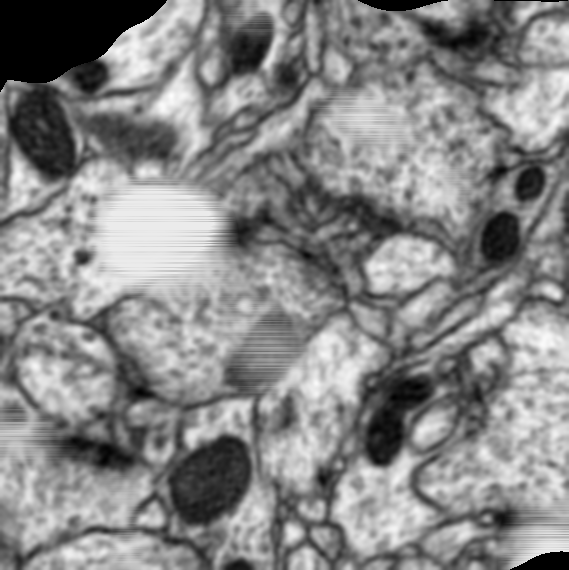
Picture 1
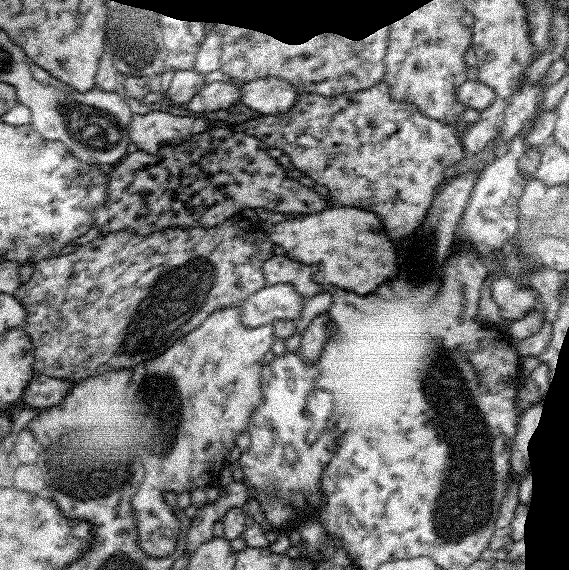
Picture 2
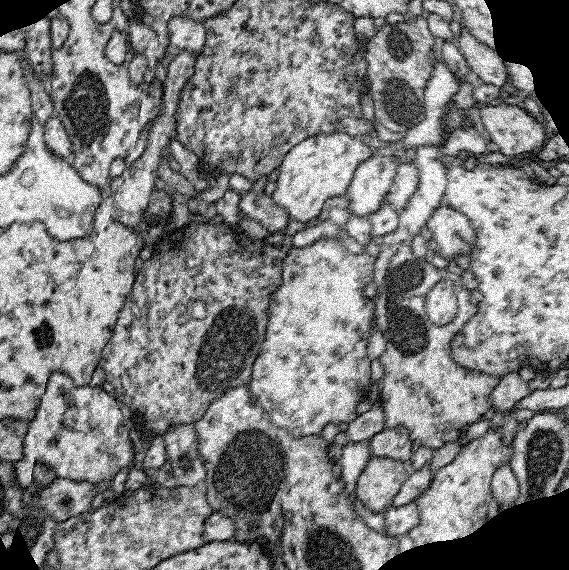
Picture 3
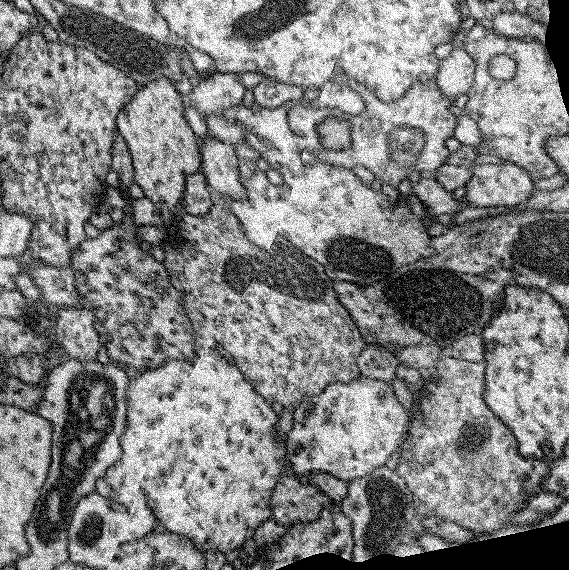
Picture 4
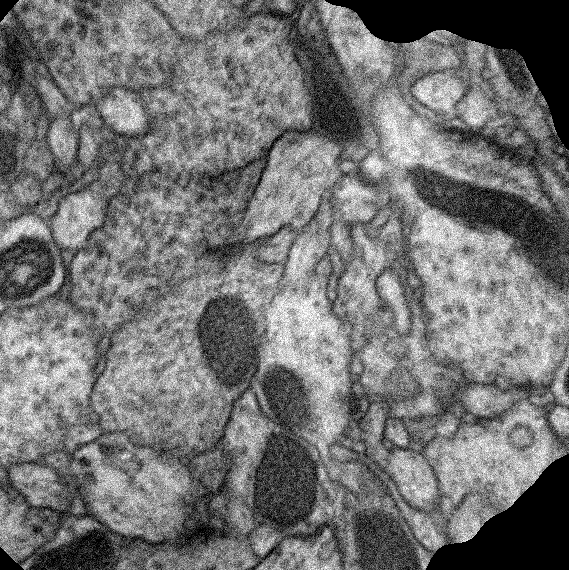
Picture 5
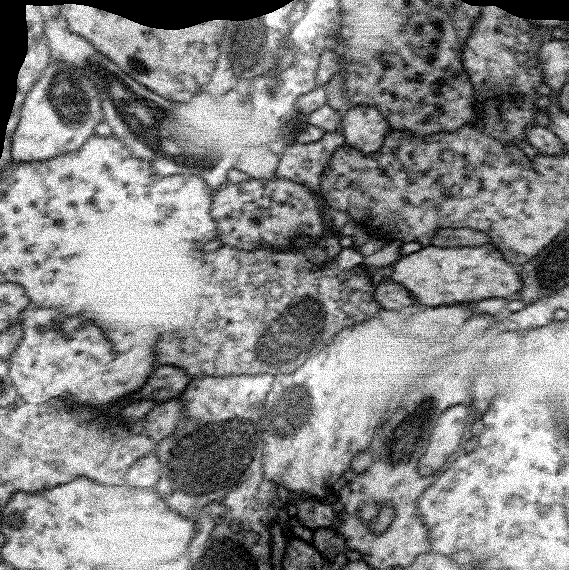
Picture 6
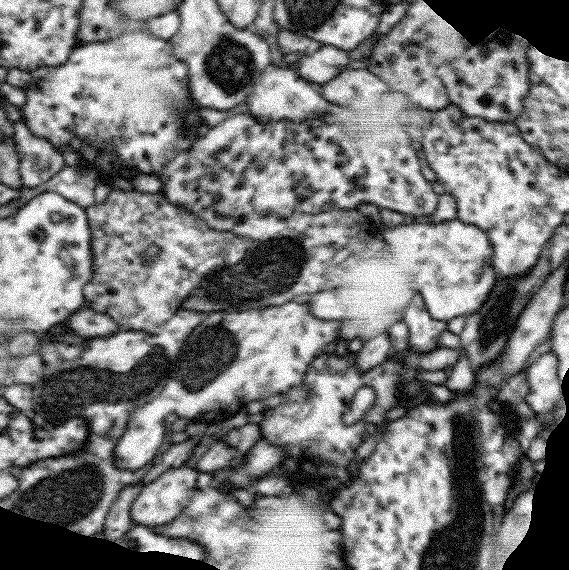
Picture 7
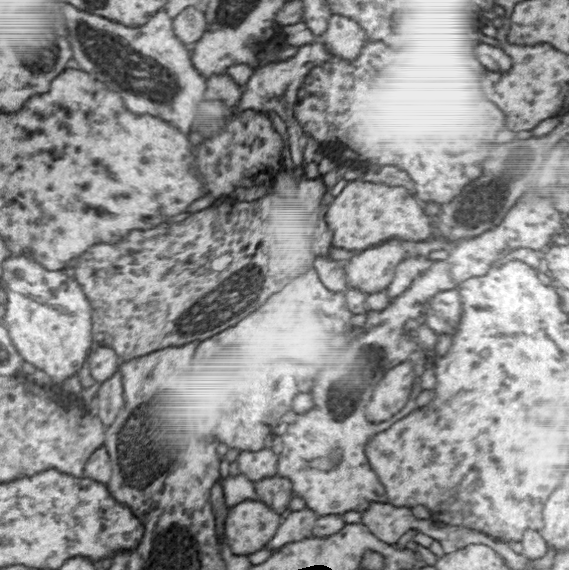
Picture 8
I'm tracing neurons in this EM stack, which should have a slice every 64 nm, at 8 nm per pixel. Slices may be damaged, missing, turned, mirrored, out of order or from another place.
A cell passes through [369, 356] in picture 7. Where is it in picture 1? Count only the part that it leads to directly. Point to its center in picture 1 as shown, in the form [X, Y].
[463, 307]

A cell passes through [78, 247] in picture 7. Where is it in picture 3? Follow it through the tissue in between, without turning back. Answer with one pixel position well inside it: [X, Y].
[83, 433]

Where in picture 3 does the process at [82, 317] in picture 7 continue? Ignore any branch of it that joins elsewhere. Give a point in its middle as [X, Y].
[157, 456]

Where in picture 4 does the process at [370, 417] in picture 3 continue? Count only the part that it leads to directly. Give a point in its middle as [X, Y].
[439, 202]

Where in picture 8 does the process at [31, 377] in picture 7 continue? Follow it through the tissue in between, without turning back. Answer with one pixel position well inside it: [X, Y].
[111, 396]

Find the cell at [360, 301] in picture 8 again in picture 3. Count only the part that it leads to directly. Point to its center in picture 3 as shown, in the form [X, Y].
[359, 229]

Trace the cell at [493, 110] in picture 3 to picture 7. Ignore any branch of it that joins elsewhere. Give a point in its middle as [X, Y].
[545, 391]

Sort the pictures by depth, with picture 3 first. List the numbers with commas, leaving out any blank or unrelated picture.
3, 1, 8, 6, 4, 5, 2, 7

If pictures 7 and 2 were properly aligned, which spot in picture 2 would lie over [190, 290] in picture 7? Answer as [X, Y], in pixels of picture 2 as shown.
[136, 311]

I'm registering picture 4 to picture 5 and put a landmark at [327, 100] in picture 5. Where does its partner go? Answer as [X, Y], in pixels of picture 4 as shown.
[128, 52]

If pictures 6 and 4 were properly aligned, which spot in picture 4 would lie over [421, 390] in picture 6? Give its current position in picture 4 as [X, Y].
[278, 157]

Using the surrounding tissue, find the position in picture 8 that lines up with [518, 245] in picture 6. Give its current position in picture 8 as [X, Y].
[435, 188]

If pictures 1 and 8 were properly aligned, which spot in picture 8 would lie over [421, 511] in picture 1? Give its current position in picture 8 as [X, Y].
[369, 482]

